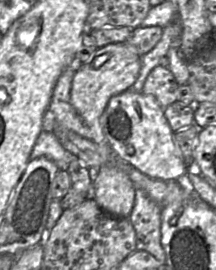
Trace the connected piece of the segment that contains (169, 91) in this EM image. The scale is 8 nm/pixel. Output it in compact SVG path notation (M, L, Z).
M158 65L147 76L142 93L154 96L165 108L178 101L178 87L172 72Z

